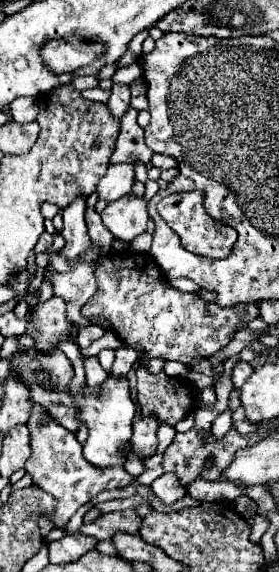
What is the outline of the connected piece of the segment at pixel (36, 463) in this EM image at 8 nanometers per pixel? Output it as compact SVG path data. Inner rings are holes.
M37 403L33 405L33 413L31 413L31 419L29 419L27 427L31 431L31 457L25 463L25 471L31 475L33 483L39 489L43 489L45 493L49 493L57 499L57 505L55 505L55 509L51 513L51 519L49 519L55 527L65 529L71 515L81 505L95 499L101 491L105 491L105 489L123 489L133 481L133 477L123 467L101 469L101 467L89 465L83 457L83 453L81 453L81 445L75 439L75 433L71 433L71 431L63 429L61 425L57 425L49 417L49 413ZM41 415L47 417L45 425L37 423L41 419Z

